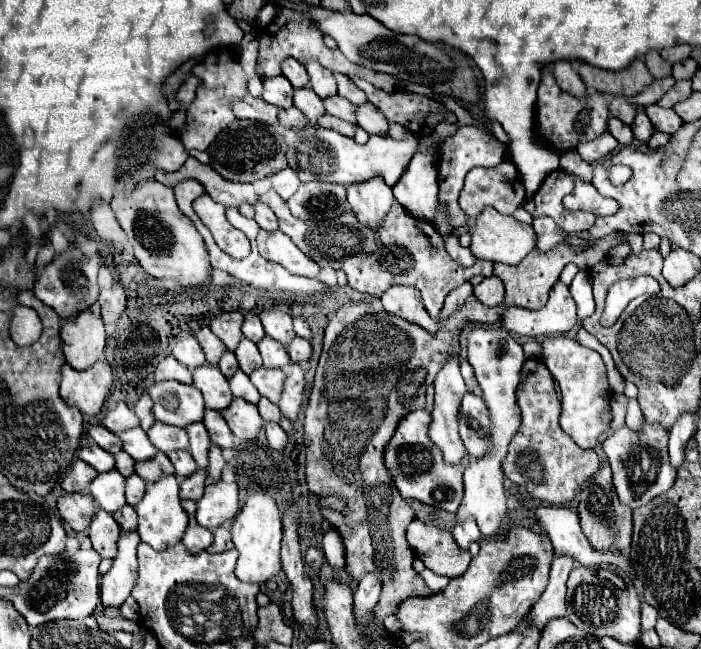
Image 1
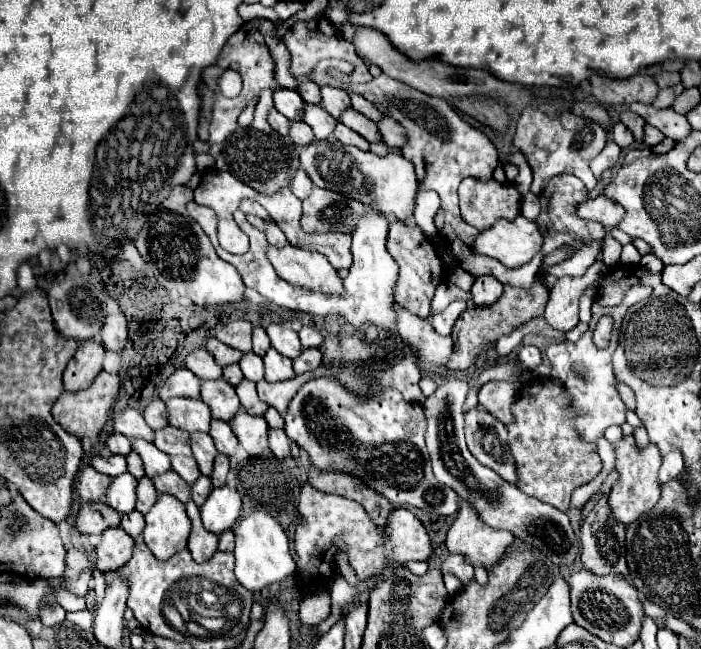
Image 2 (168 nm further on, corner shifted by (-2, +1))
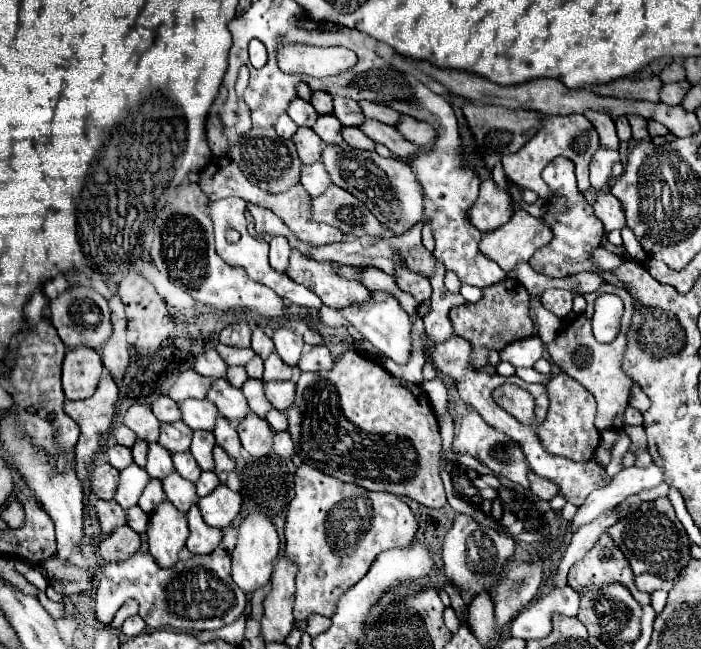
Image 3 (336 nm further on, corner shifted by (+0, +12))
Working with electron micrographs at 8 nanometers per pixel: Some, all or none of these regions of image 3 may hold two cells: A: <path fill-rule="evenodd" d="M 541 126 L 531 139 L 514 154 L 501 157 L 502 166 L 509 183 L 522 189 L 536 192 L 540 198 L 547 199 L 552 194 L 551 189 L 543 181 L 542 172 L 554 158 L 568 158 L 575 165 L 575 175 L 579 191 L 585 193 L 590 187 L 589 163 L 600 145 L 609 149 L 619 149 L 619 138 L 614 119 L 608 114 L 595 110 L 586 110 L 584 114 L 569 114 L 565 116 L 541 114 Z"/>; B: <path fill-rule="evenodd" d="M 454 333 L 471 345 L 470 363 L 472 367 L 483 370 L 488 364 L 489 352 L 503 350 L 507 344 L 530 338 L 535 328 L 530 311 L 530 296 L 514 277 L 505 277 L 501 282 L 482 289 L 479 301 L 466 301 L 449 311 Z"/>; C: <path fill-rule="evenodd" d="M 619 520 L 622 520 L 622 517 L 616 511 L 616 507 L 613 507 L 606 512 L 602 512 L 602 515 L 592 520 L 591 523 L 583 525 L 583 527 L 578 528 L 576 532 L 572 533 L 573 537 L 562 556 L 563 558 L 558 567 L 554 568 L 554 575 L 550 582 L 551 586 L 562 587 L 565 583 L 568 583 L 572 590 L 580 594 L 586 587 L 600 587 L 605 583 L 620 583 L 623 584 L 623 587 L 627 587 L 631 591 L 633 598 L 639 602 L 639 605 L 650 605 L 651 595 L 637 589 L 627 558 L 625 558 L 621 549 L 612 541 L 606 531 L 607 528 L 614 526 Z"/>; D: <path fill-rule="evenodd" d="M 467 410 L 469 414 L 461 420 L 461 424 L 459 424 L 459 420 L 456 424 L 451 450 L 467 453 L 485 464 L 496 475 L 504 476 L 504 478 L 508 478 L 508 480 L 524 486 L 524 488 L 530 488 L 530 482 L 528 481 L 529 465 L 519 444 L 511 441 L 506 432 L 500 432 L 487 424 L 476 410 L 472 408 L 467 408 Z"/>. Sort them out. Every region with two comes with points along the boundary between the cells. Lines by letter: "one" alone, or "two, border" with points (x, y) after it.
A: two, border (584, 114), (597, 133), (600, 144)
B: one
C: two, border (606, 531), (600, 534), (597, 541), (586, 554), (568, 570), (568, 582)
D: one

